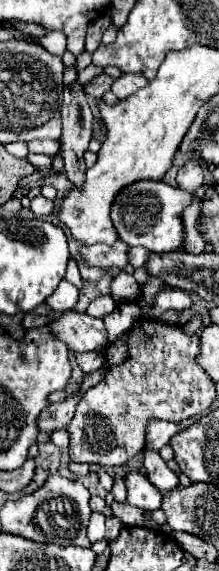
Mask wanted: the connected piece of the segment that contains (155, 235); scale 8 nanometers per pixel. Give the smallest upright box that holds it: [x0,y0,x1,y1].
[112,181,190,253]

